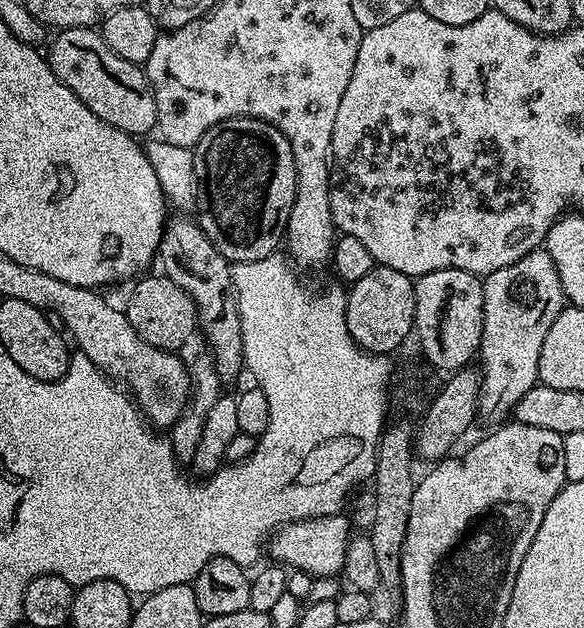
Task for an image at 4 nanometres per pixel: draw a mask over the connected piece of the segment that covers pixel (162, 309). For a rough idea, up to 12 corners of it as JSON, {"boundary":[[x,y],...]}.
{"boundary":[[143,276],[130,326],[176,352],[197,335],[197,306],[169,276]]}

